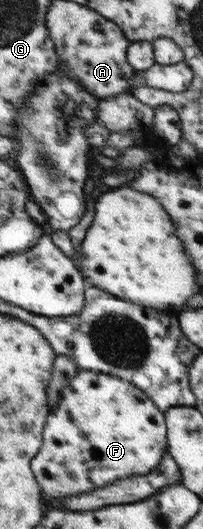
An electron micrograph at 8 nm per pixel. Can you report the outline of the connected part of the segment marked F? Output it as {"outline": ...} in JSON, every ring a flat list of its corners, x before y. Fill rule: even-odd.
{"outline":[[82,369,73,379,72,384,68,385,64,390,58,406,50,415,47,428,45,429,45,440,43,449,40,450,33,462,33,468,39,483,43,487,47,504,55,505,62,497,71,498,80,496,80,494,88,494,94,490,104,489,106,486,115,484,116,481,124,481,124,478,132,478,136,476,144,476,154,472,158,466,162,465,166,454,170,449,169,426,167,423,167,413,165,413,158,405,155,399,146,391,142,390,136,383,128,382,126,379,117,377,116,375,97,373,96,371]]}

